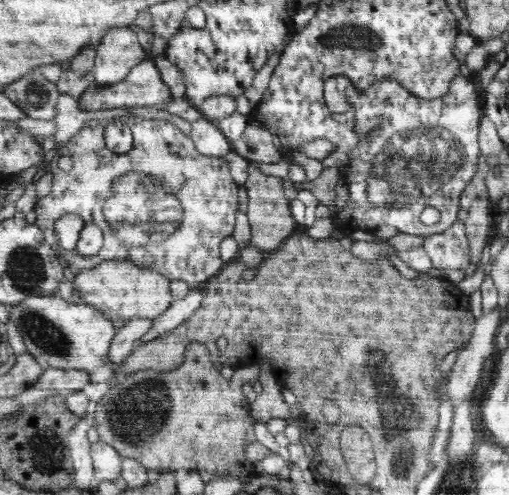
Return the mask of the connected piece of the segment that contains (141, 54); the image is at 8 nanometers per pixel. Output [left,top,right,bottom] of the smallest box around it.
[92,27,145,85]

